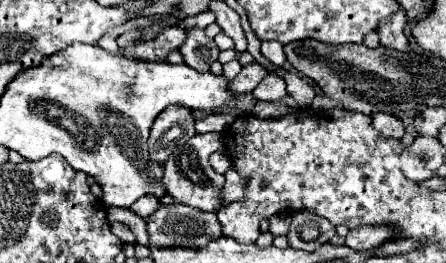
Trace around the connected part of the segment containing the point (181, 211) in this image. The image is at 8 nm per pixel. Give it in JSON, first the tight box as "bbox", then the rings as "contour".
{"bbox":[146,204,222,246],"contour":[[[184,204],[160,206],[146,222],[150,242],[156,246],[196,246],[222,236],[214,212],[200,212]]]}

